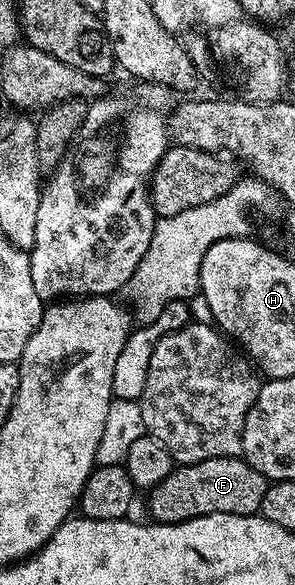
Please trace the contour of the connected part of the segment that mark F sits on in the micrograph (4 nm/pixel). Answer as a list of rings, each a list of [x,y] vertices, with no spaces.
[[[239,456],[209,458],[196,464],[175,467],[156,488],[146,493],[147,508],[161,524],[176,524],[209,514],[256,515],[269,481]]]

